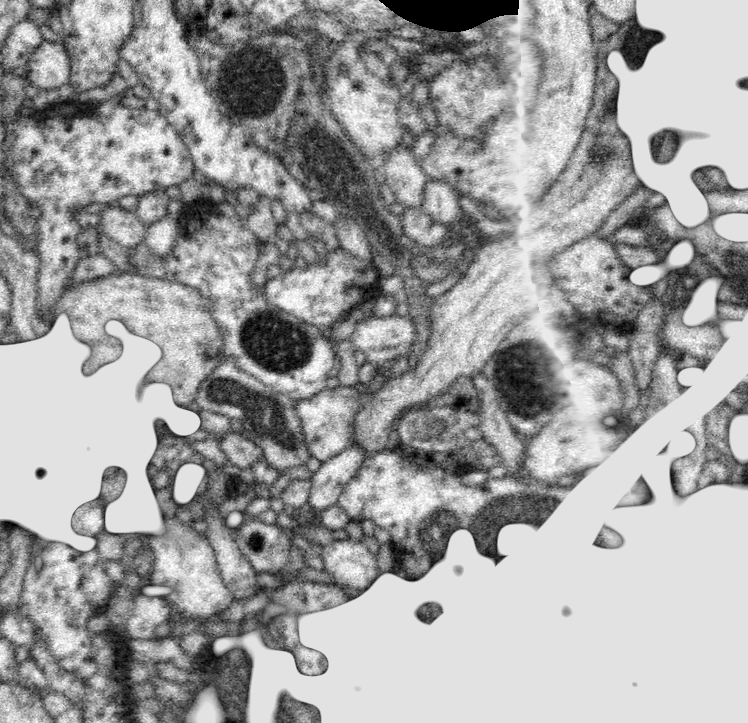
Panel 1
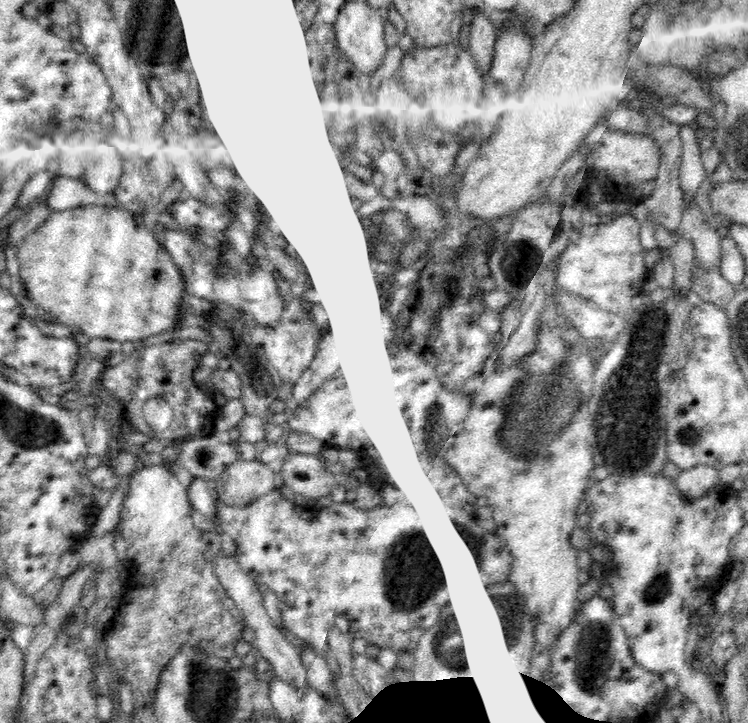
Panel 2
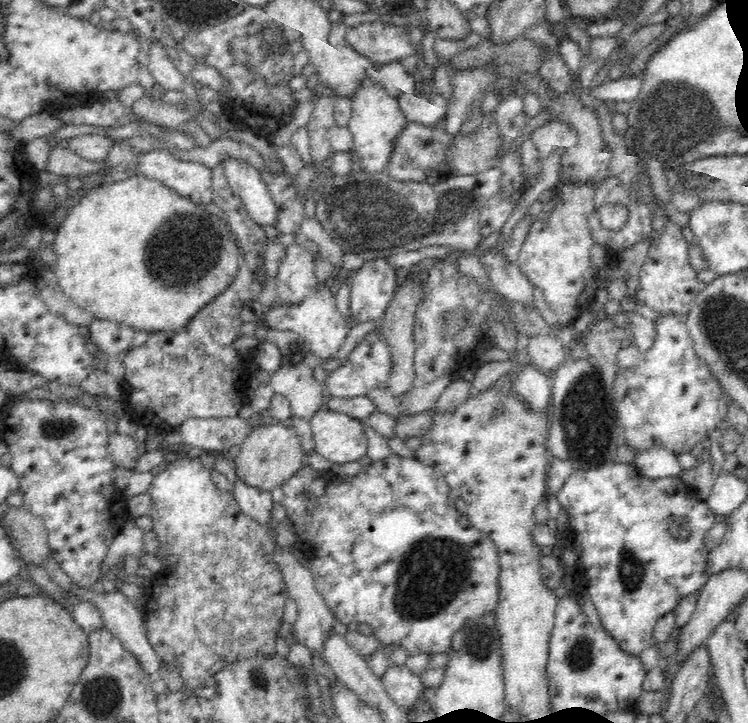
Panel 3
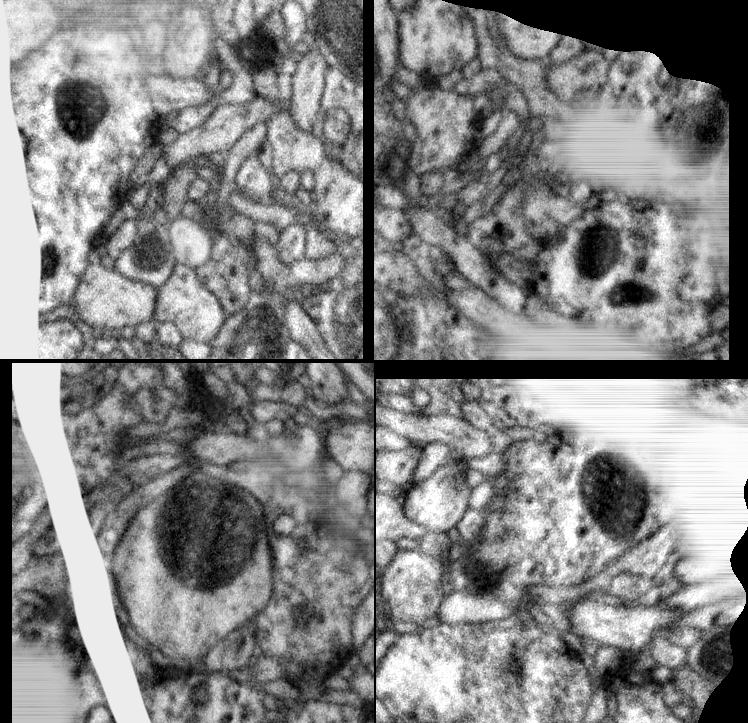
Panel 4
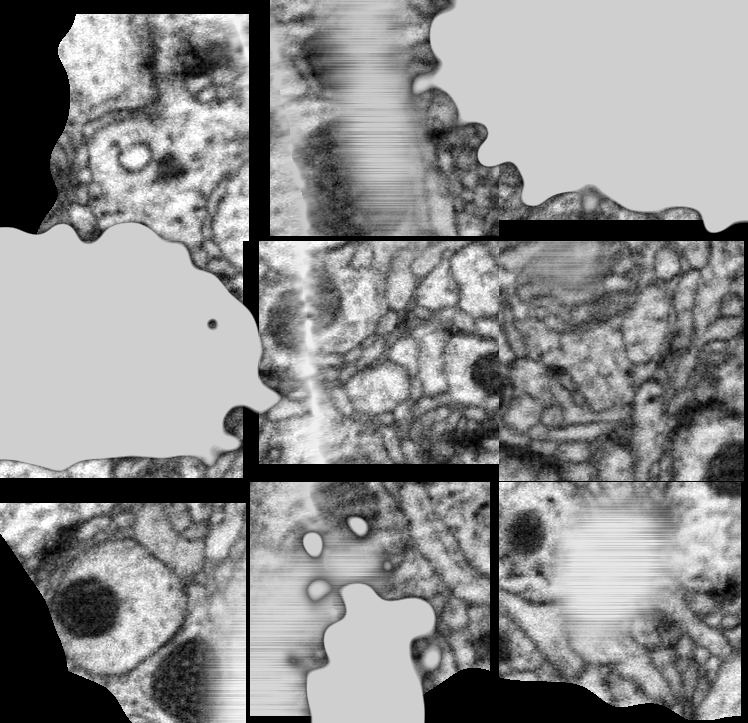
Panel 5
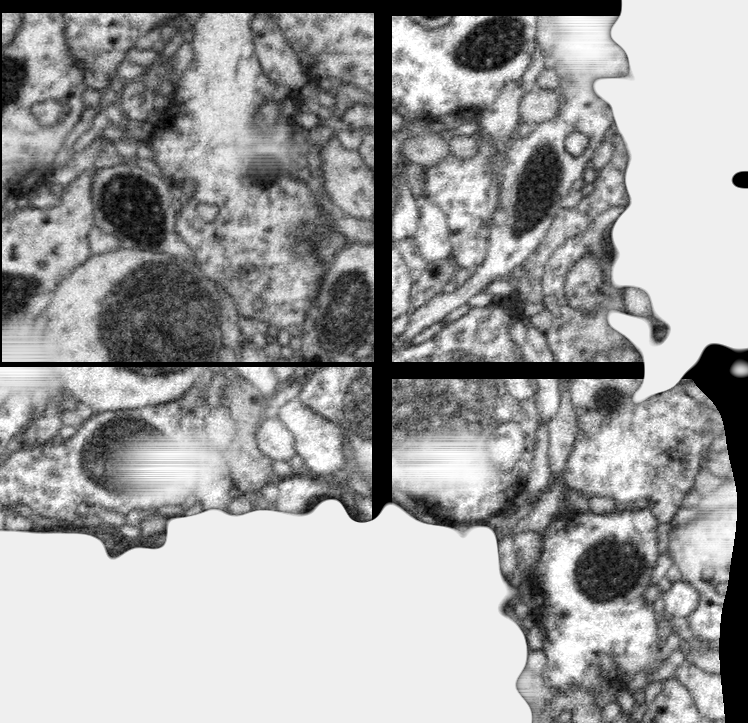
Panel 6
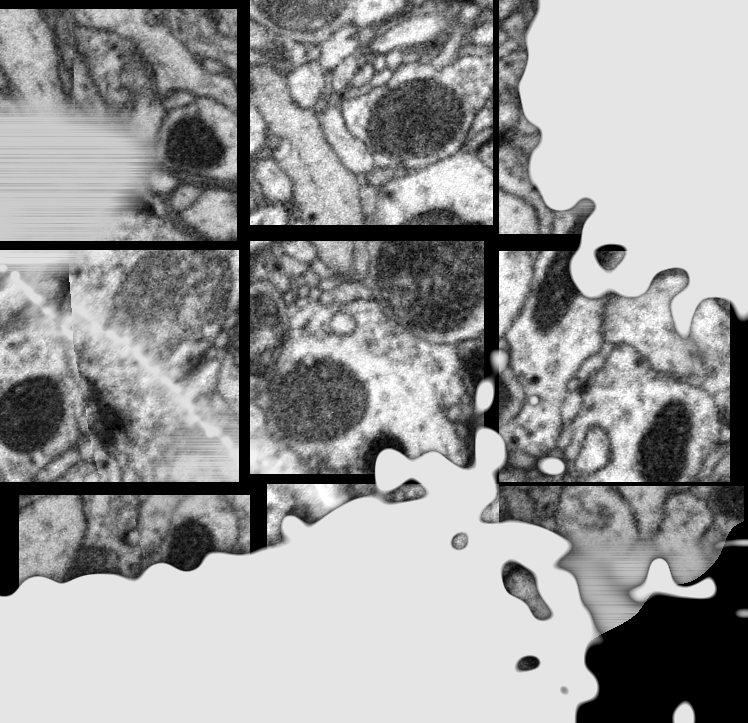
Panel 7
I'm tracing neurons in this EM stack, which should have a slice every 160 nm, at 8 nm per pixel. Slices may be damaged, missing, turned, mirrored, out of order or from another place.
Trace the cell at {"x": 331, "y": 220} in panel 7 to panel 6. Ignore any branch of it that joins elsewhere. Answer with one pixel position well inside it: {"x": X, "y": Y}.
{"x": 250, "y": 471}

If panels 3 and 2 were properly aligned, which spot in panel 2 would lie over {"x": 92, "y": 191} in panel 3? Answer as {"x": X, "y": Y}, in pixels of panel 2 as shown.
{"x": 77, "y": 214}

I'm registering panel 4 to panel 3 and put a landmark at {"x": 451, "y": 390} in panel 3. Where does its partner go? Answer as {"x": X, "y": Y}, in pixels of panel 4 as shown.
{"x": 447, "y": 388}

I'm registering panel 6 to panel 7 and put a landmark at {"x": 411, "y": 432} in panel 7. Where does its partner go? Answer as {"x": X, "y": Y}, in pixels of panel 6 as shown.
{"x": 232, "y": 179}

